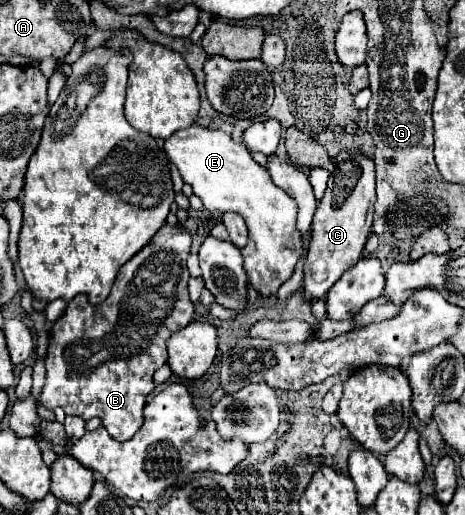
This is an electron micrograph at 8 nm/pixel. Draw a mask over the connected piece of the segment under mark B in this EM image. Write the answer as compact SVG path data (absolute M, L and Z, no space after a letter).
M164 224L148 246L122 266L110 296L102 304L94 306L86 296L76 296L68 302L64 314L50 328L48 354L44 358L46 384L42 390L42 404L46 408L60 406L66 414L80 416L82 420L100 418L104 428L116 440L130 440L136 434L144 420L142 410L146 398L154 390L152 376L162 364L166 364L166 340L194 320L194 306L188 298L190 274L186 268L190 244L192 236L182 224Z

